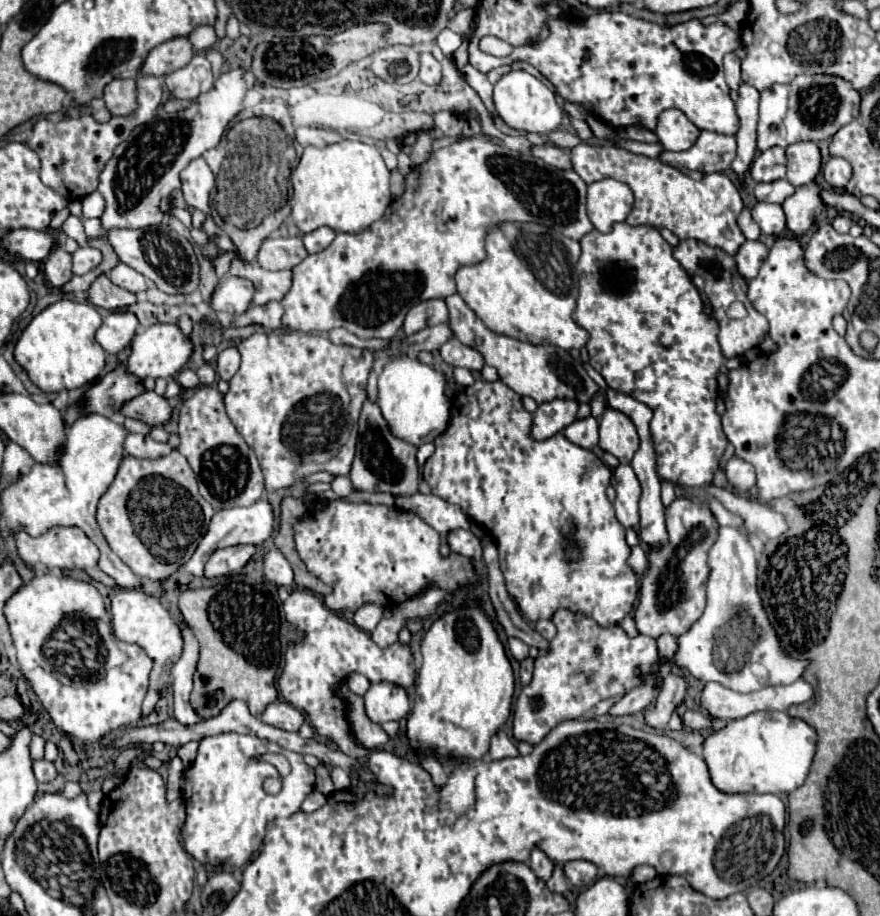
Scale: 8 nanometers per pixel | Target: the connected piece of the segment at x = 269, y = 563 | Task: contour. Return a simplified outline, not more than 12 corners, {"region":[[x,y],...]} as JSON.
{"region":[[280,550],[264,556],[264,576],[294,586],[294,574]]}

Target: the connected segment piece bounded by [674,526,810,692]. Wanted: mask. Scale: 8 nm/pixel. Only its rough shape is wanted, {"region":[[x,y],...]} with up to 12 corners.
{"region":[[720,526],[674,662],[736,692],[796,682],[754,548]]}

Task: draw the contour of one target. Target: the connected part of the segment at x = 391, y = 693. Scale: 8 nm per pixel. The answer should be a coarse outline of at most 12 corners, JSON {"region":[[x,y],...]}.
{"region":[[378,682],[364,694],[372,722],[402,720],[410,700],[402,686]]}

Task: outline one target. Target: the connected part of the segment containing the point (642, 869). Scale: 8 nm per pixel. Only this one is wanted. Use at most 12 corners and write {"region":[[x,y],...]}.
{"region":[[638,866],[630,880],[636,884],[656,878],[652,866]]}

